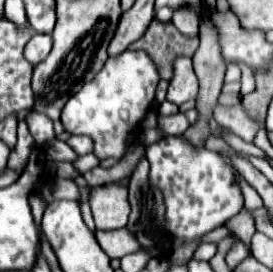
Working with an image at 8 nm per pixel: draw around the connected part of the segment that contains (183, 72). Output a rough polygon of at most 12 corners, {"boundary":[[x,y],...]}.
{"boundary":[[191,58],[173,62],[167,100],[177,106],[197,100]]}

